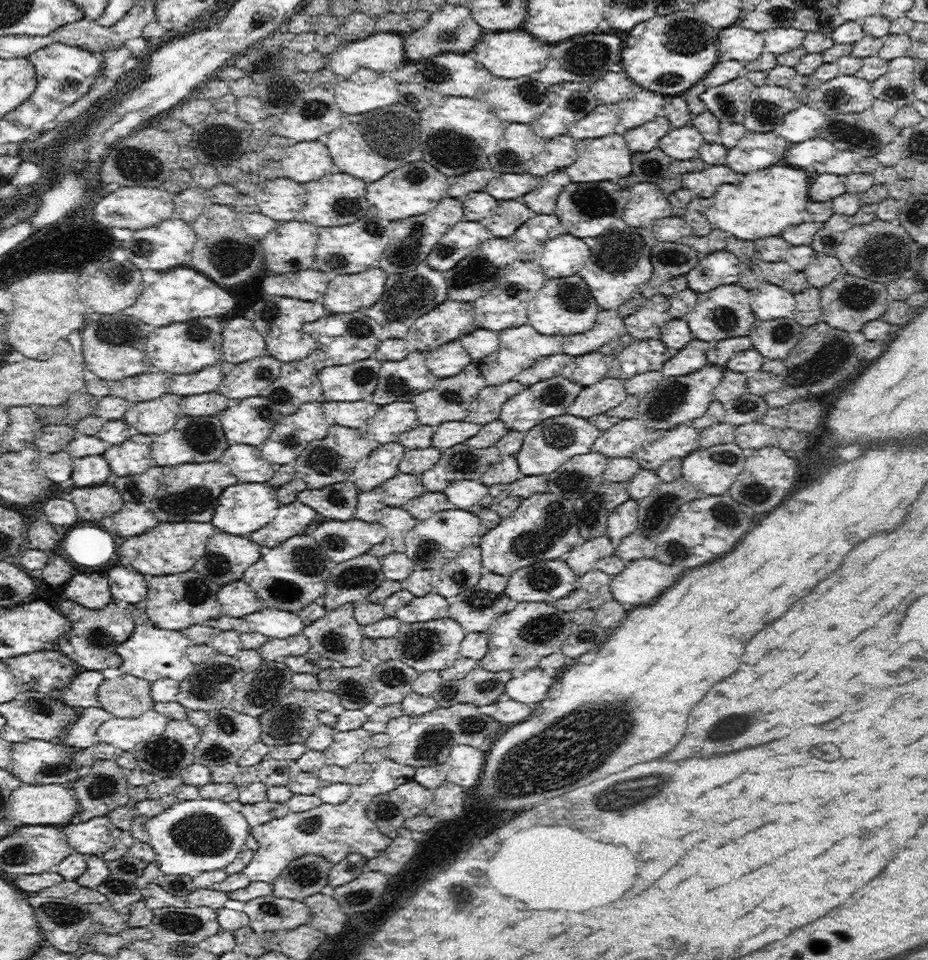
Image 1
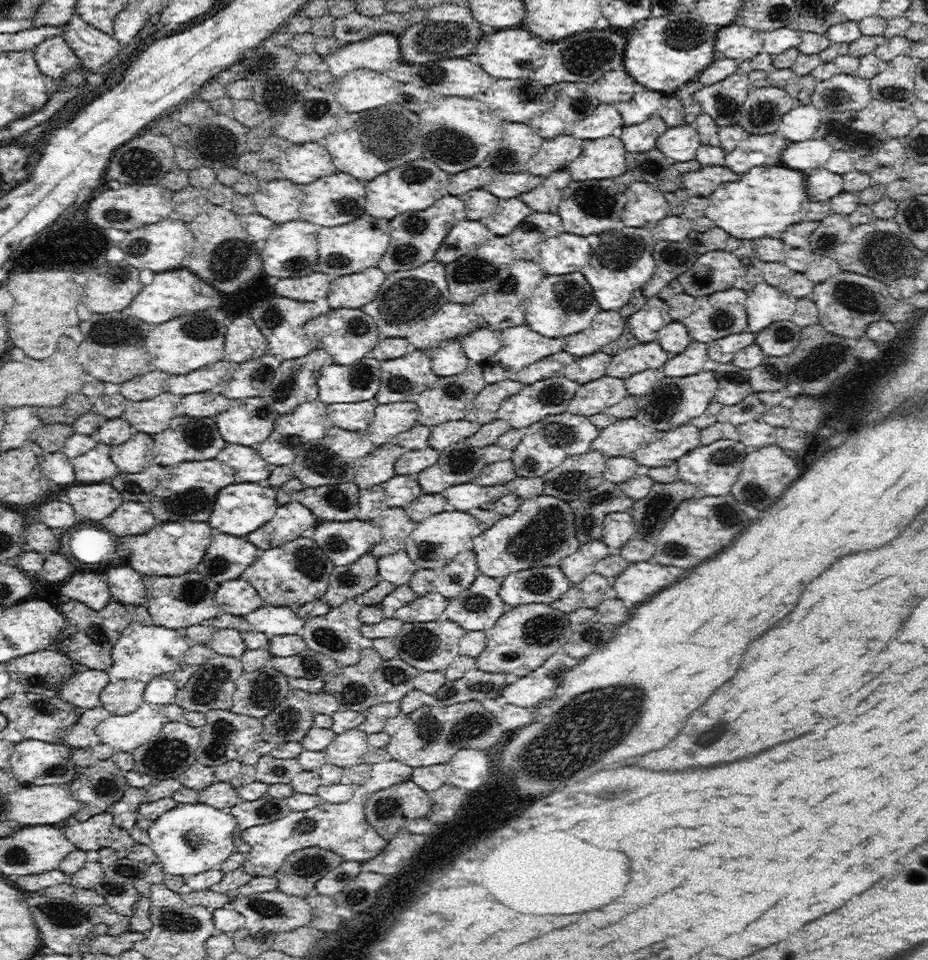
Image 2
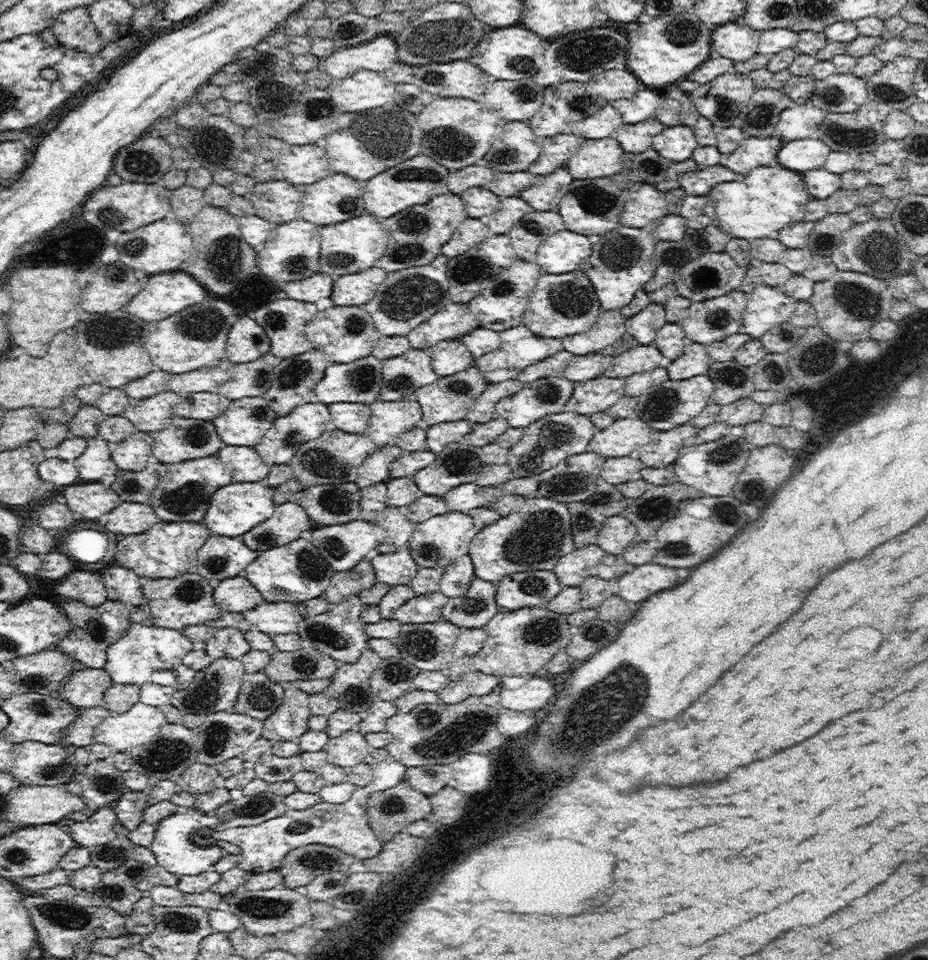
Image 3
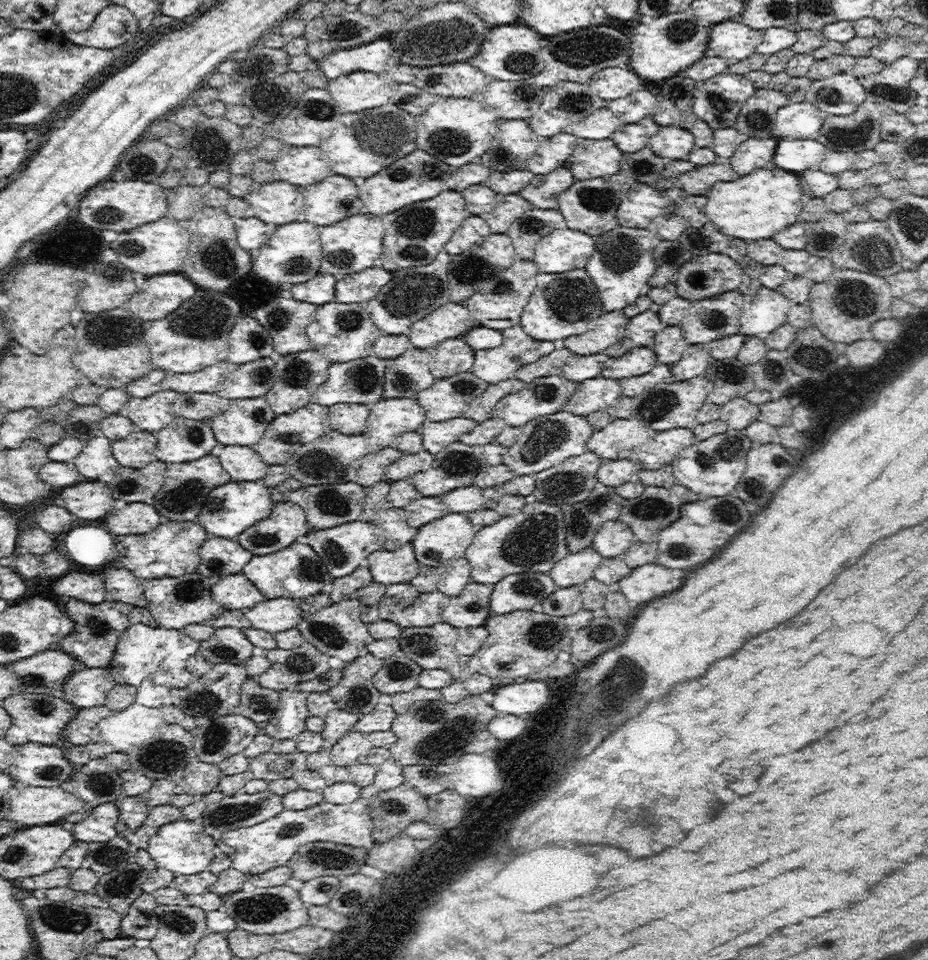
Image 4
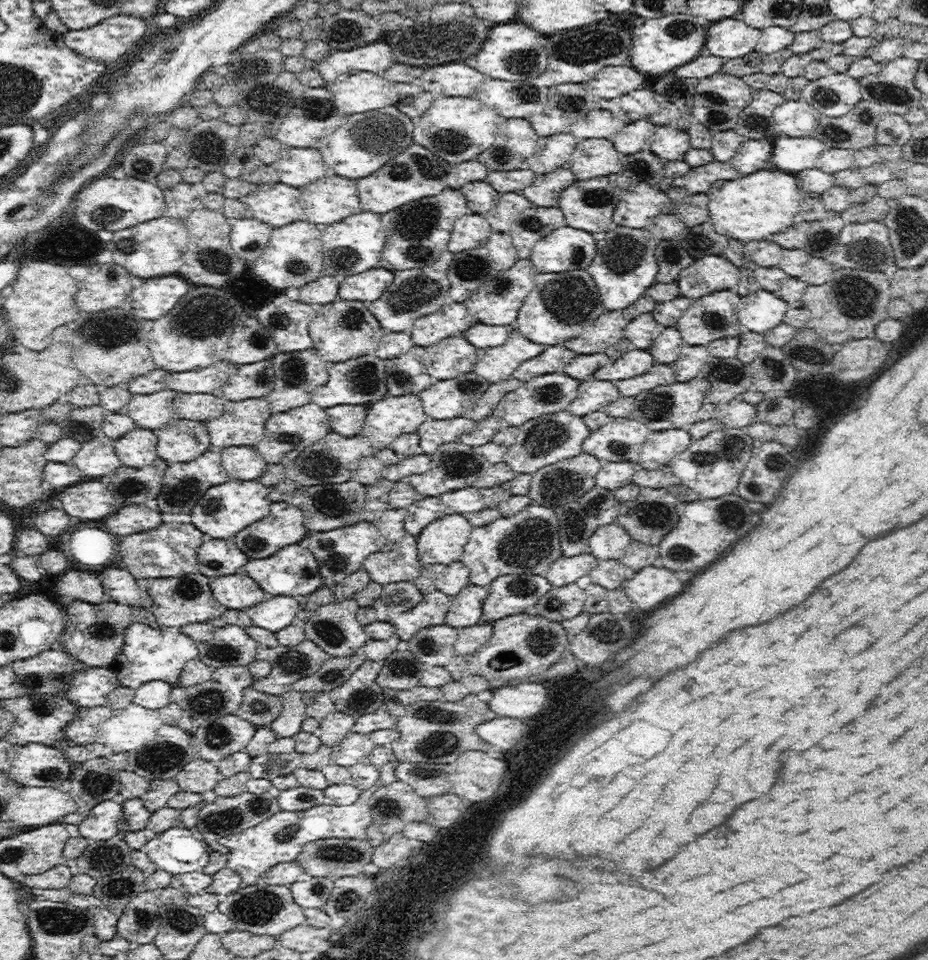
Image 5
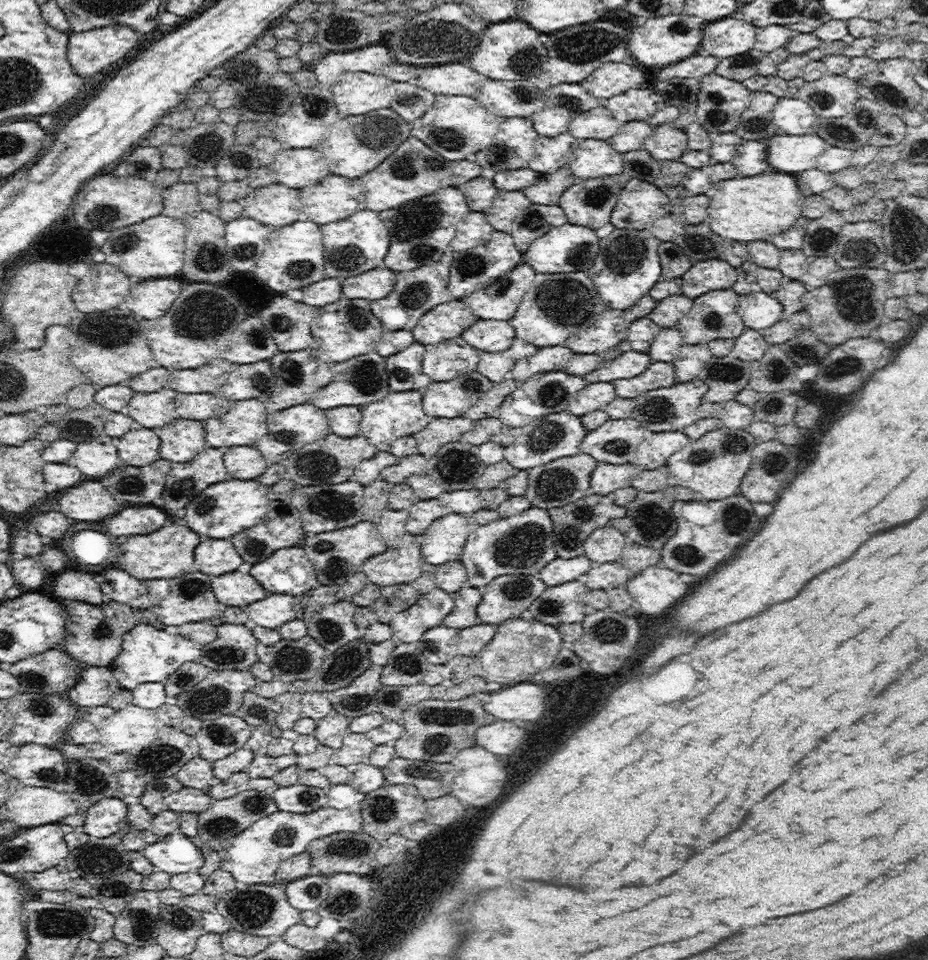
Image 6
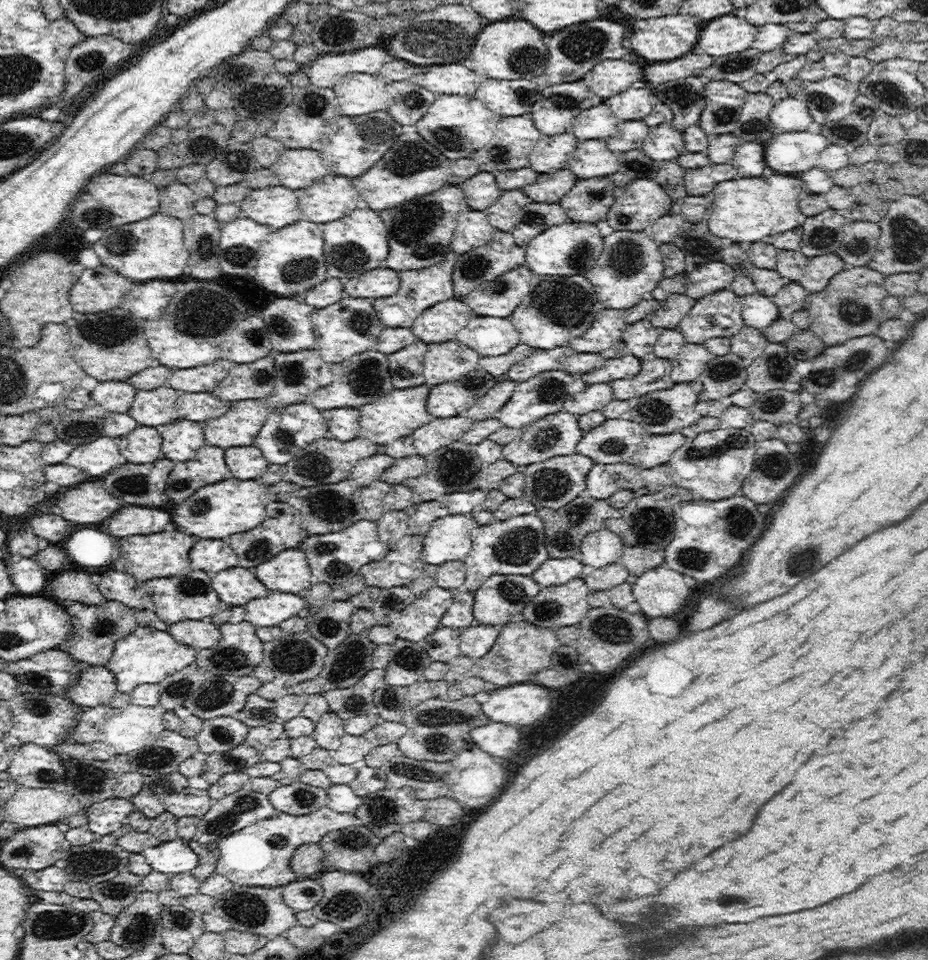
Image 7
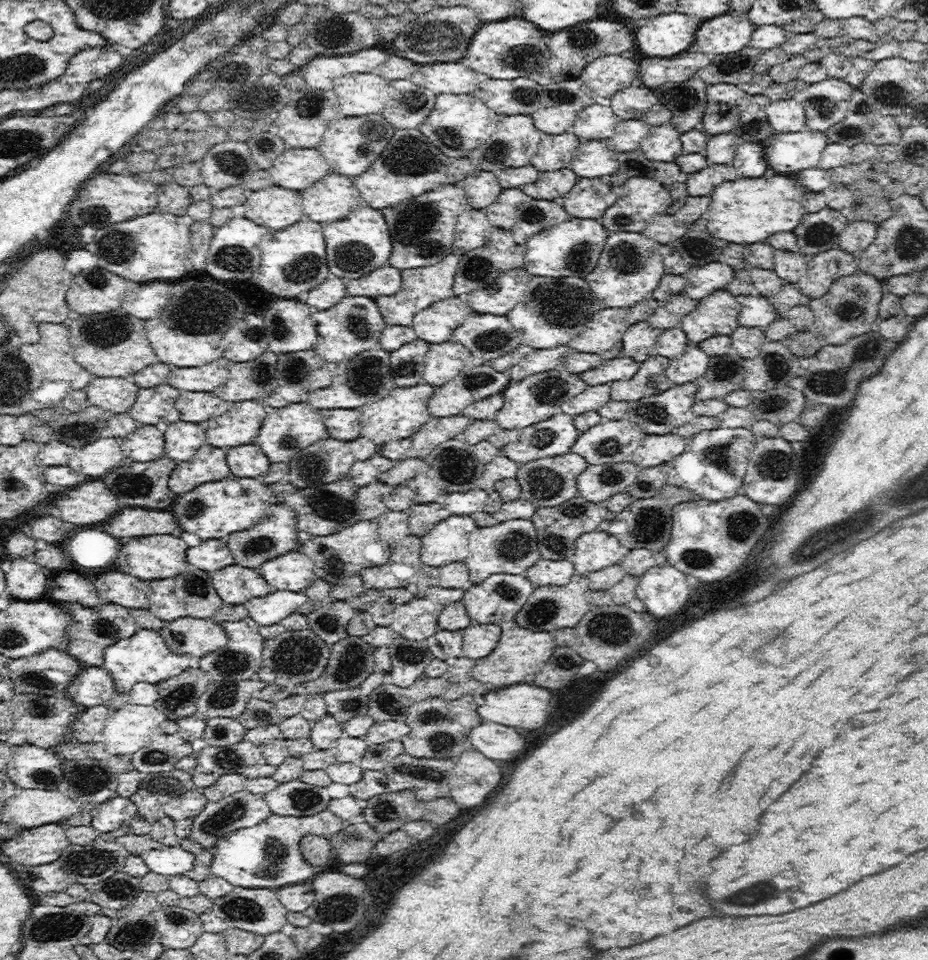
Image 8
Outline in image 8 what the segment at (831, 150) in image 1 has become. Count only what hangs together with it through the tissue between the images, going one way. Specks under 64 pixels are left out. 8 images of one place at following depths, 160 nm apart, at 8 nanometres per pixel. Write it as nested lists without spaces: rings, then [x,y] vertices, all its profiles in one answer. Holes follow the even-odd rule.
[[[805,128],[799,132],[777,133],[762,143],[768,164],[778,172],[816,168],[820,152],[830,143],[823,132]]]

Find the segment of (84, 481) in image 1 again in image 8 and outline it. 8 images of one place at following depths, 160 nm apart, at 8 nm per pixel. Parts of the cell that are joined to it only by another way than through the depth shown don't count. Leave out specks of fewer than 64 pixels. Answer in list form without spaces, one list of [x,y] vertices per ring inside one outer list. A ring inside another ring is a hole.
[[[107,435],[92,444],[76,448],[68,459],[68,466],[84,479],[96,479],[117,467],[124,457],[119,439]]]

